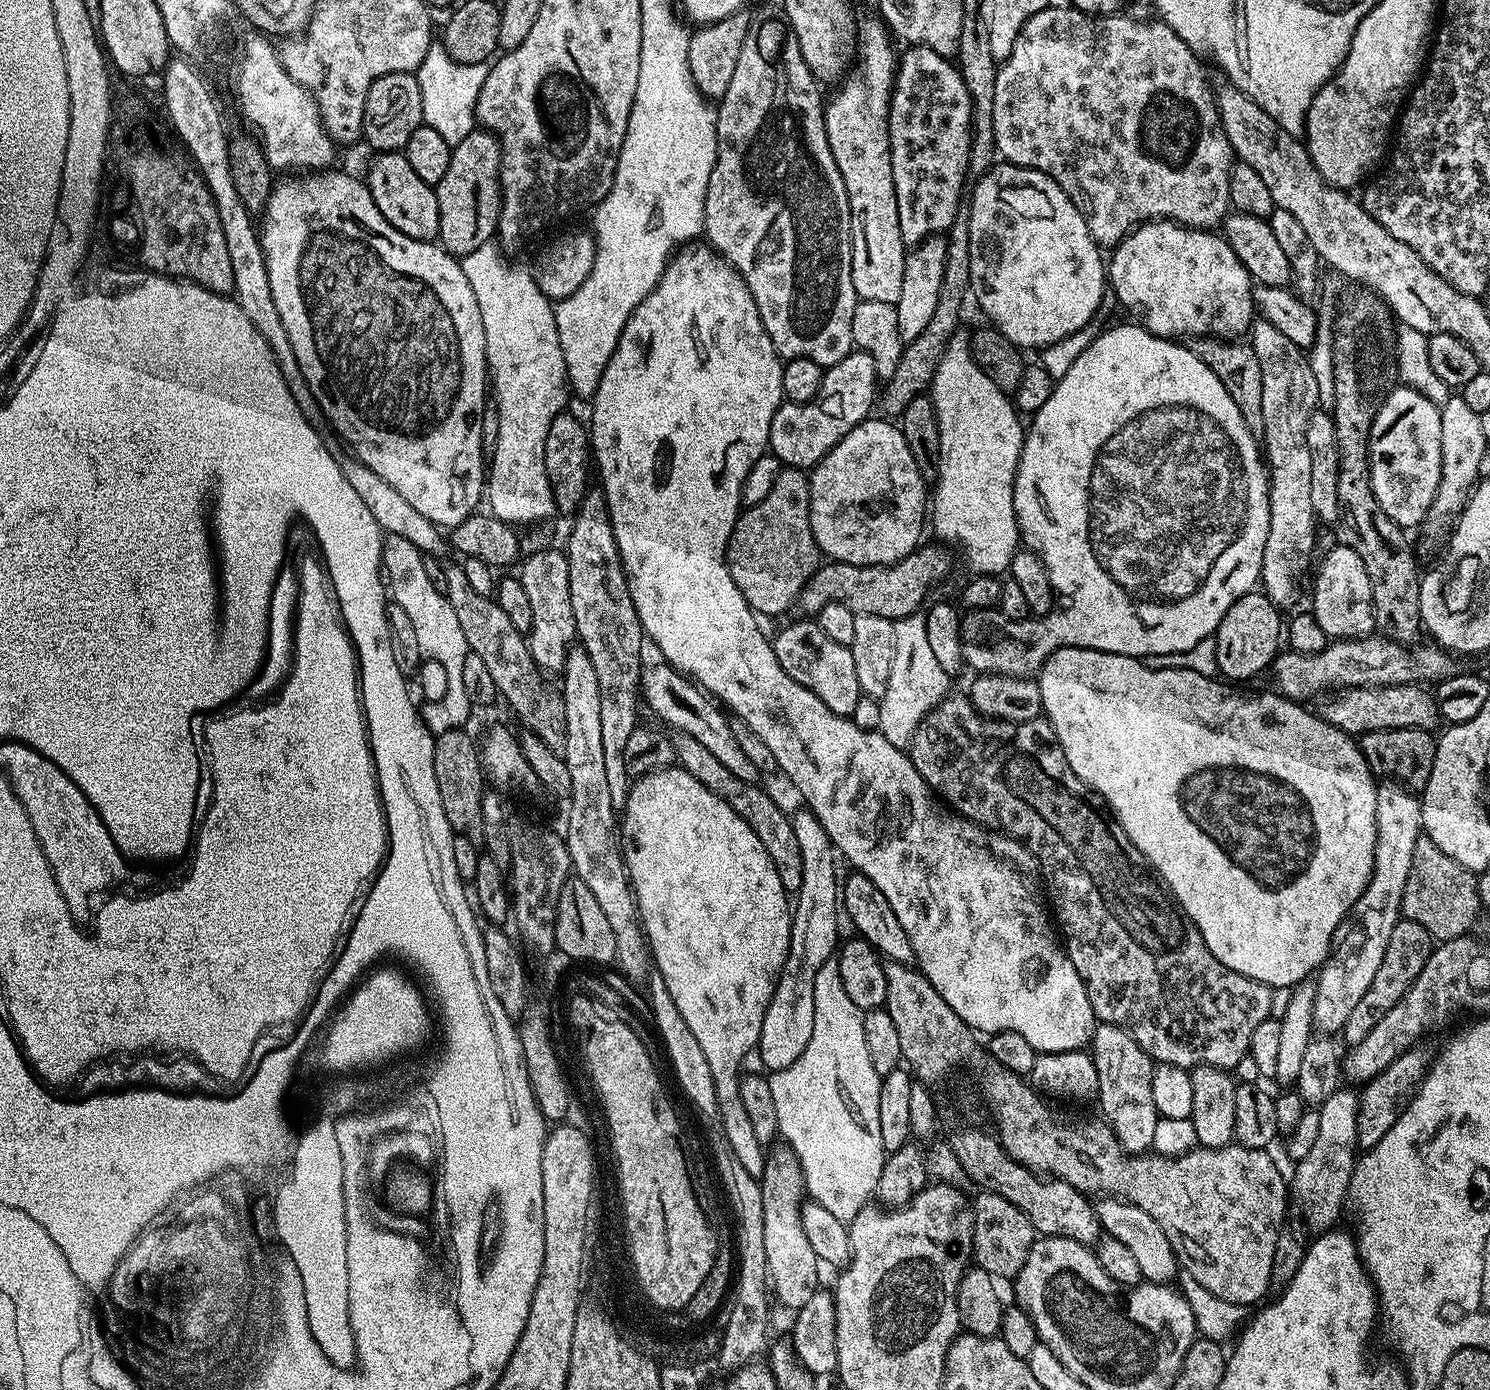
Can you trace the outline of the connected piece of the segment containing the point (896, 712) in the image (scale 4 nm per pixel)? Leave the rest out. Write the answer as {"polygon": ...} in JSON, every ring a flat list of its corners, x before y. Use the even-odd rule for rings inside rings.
{"polygon":[[923,615,908,616,904,620,894,623,894,666,890,666,890,682,886,682,886,694,879,697,881,722,878,727,880,735,890,742,890,746,907,749,911,745,918,726,923,722,928,712,935,704,940,703,949,695,948,680,950,674,942,670,934,650,930,650,930,638,928,637,928,622]]}

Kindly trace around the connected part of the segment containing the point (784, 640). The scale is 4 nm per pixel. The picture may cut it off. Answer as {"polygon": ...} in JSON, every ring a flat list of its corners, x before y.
{"polygon":[[800,620,797,624,788,624,772,640,772,649,782,666,799,684,804,684,822,701,826,707,834,714,839,716,851,717,855,710,855,704,862,697,860,687,858,686,858,674,854,670,854,658,849,645,834,642,834,638,826,638,822,634,819,623,808,620]]}

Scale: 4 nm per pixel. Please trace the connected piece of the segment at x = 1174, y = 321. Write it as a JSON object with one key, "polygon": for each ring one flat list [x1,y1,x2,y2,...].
{"polygon":[[1157,218,1151,222,1145,222,1132,229,1119,244,1116,245,1111,253,1110,259,1106,264,1106,280,1116,291,1116,296,1120,299,1120,304,1128,312,1133,312,1135,319,1143,327,1147,328,1153,336,1162,336,1165,338,1191,338,1193,336,1207,336,1213,332,1220,338,1236,338,1239,332,1247,333,1252,327,1254,319,1254,281,1249,276,1248,271,1242,266,1242,262,1234,254,1234,250,1228,244,1223,235,1217,234,1212,230,1201,230,1191,226,1181,226,1173,221]]}

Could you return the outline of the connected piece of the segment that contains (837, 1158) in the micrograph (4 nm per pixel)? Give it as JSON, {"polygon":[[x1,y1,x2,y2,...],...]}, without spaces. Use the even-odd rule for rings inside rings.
{"polygon":[[836,958,823,962,814,978,814,1030,809,1045,792,1065,773,1071,767,1079,773,1095,771,1111,776,1114,775,1127,781,1137,788,1139,785,1140,787,1147,800,1159,807,1195,811,1199,813,1196,831,1219,855,1221,860,1211,869,1207,871,1200,868,1199,877,1195,886,1157,878,1123,882,1077,870,1062,870,1050,866,1050,864,1012,846,994]]}

